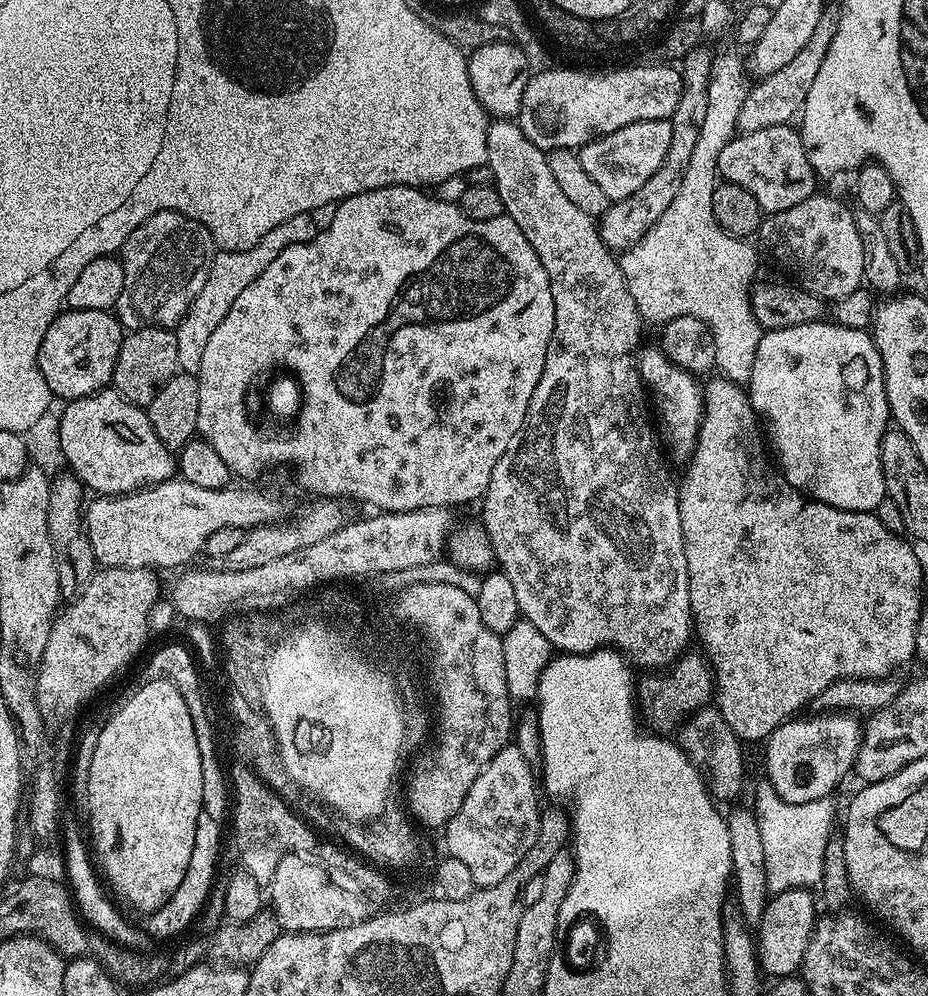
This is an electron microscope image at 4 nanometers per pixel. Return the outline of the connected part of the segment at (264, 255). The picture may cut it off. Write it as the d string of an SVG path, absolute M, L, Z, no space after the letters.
M303 212L294 214L294 218L286 218L279 226L274 226L270 234L266 234L250 250L238 250L237 252L217 251L216 257L212 259L210 274L206 274L206 283L202 285L202 290L198 290L198 298L190 306L190 310L183 316L174 331L176 341L178 342L178 362L180 363L179 371L199 373L202 366L202 350L206 350L206 342L210 342L210 334L214 334L214 329L218 327L218 322L230 314L230 306L234 306L234 301L286 250L295 244L305 244L310 242L318 231L317 217L315 215Z

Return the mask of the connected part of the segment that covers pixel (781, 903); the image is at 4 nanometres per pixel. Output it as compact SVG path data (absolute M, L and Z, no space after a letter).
M795 888L777 892L769 899L754 938L757 959L765 977L795 976L803 969L806 950L818 919L818 900L812 895L807 888Z

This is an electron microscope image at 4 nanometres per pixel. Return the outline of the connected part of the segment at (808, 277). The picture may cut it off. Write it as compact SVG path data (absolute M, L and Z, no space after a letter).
M817 194L798 202L798 206L790 206L790 210L773 212L765 215L760 221L758 233L758 248L764 252L784 272L789 272L791 279L799 287L806 289L810 294L820 297L825 302L844 300L846 294L861 291L865 283L864 278L864 251L862 238L858 238L856 217L852 210L848 210L842 201L832 196Z

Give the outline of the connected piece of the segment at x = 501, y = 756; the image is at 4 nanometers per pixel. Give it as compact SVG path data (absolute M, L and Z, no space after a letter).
M510 742L498 750L490 766L470 786L470 794L466 794L466 802L462 802L458 814L442 829L447 855L460 859L468 867L478 888L502 882L522 862L522 854L534 846L534 838L538 838L542 804L536 801L538 776L532 773L532 768L516 743Z

